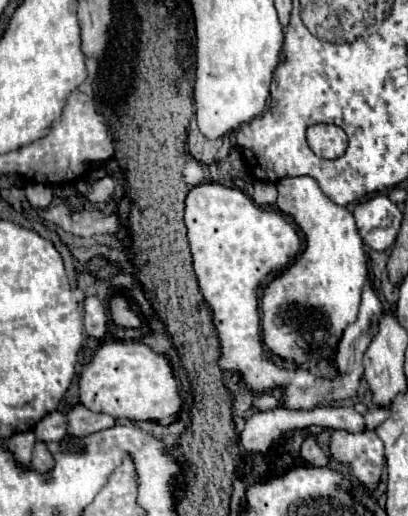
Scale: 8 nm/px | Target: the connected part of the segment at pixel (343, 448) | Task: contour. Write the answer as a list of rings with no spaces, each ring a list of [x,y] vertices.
[[[372,408],[364,414],[364,430],[362,432],[348,432],[348,430],[332,430],[330,438],[328,438],[328,446],[330,446],[330,456],[340,462],[350,476],[366,490],[366,492],[374,492],[378,488],[382,470],[386,466],[386,456],[384,456],[384,442],[378,438],[376,428],[390,416],[390,410],[384,408]]]

